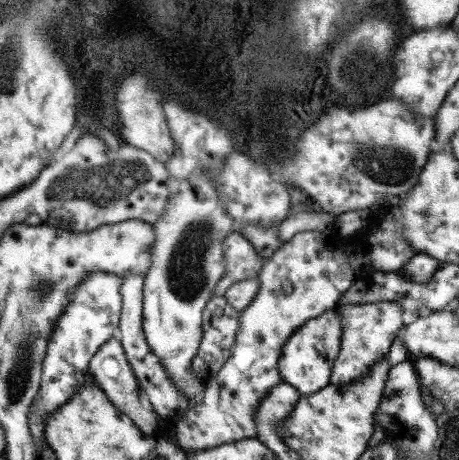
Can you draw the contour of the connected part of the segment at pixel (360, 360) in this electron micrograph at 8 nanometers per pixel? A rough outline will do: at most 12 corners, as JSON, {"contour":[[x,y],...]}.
{"contour":[[398,302],[338,305],[342,340],[331,384],[386,358],[402,328]]}

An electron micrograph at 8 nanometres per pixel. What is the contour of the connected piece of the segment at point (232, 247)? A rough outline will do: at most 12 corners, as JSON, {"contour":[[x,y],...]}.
{"contour":[[239,231],[224,242],[224,274],[258,276],[264,258]]}

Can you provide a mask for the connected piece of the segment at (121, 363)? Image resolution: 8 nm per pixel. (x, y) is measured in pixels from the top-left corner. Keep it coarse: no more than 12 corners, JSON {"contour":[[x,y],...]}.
{"contour":[[117,335],[89,361],[89,379],[145,436],[158,413],[144,407]]}

